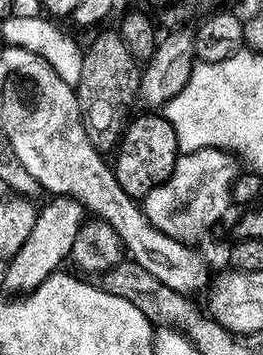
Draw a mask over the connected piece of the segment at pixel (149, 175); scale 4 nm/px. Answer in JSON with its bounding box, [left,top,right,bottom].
[113,115,180,201]

